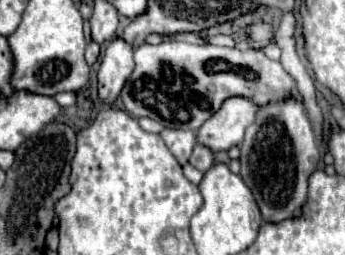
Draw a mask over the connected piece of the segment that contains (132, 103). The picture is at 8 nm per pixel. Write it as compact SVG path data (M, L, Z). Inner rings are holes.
M160 43L142 45L134 51L136 69L122 89L122 103L134 117L150 117L170 129L196 131L206 119L210 119L224 99L240 95L252 99L256 105L280 101L288 93L296 99L302 95L296 89L294 79L282 69L278 61L268 59L262 51L218 47L218 45L192 45L192 43ZM214 61L226 61L228 71L208 73L206 65Z

